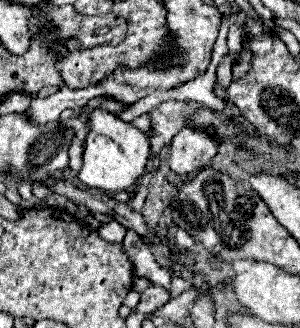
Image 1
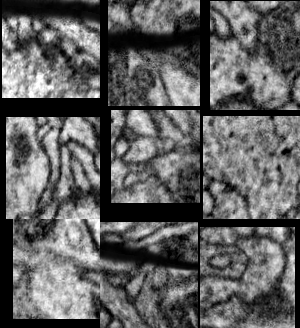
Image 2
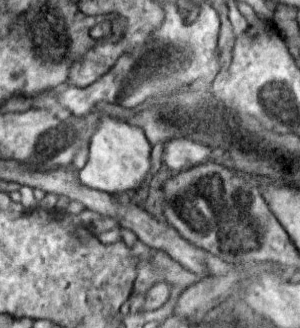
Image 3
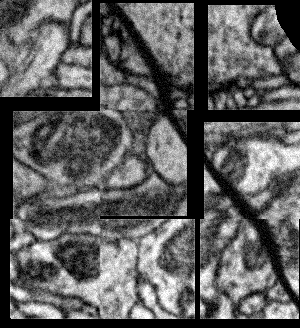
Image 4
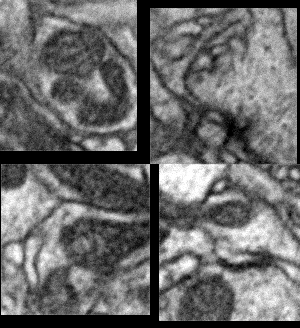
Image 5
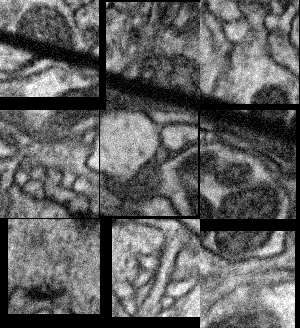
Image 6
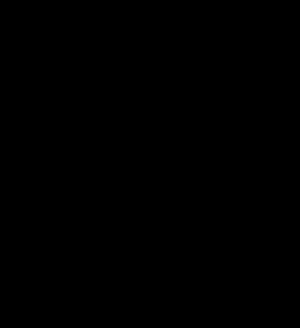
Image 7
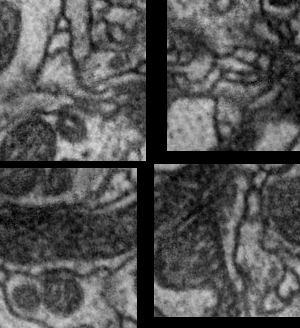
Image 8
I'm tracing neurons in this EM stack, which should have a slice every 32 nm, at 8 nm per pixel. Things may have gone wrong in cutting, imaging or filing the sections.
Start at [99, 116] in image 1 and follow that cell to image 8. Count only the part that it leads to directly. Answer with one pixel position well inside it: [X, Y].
[189, 134]

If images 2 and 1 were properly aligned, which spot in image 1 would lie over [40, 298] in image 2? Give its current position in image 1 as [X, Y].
[253, 301]

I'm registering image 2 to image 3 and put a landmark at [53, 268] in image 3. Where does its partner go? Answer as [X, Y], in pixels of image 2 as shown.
[239, 126]

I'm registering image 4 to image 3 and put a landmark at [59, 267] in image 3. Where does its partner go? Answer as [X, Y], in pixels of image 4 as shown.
[167, 44]

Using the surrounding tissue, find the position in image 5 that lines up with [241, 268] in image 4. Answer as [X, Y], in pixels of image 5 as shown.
[120, 292]

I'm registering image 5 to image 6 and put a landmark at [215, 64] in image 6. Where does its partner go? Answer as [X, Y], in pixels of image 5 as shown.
[42, 232]

